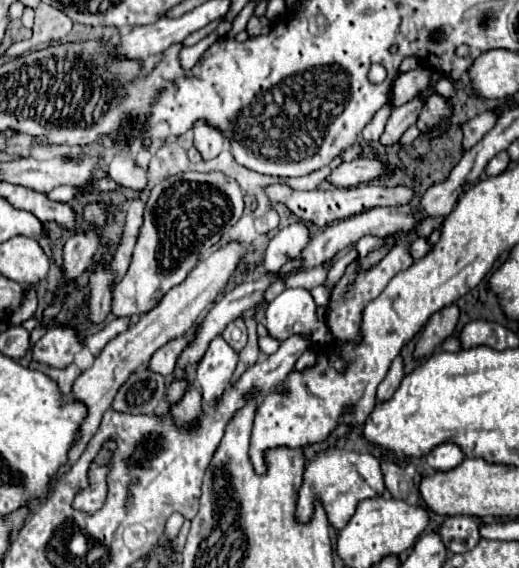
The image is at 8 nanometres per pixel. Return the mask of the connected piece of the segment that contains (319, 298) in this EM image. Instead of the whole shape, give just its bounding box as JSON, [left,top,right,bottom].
[310,285,330,307]

